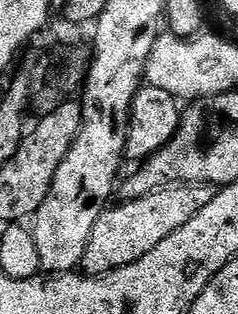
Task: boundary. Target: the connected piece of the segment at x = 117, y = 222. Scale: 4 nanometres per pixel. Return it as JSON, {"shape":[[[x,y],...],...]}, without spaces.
{"shape":[[[188,182],[177,186],[168,186],[148,196],[140,196],[140,200],[118,202],[107,208],[100,220],[92,228],[92,236],[88,236],[88,248],[84,248],[84,256],[80,267],[81,273],[87,276],[107,274],[116,268],[124,268],[128,264],[136,264],[140,256],[148,256],[156,244],[168,240],[176,228],[184,228],[196,212],[202,211],[216,192],[215,187],[203,182]]]}

